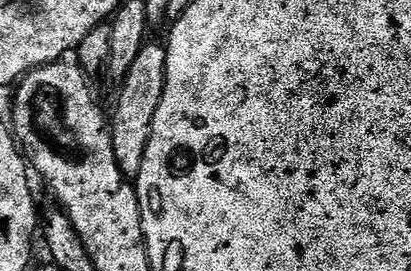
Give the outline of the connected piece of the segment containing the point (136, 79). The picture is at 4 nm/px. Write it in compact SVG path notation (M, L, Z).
M162 42L144 43L141 53L137 53L129 73L121 80L123 87L119 91L119 100L115 103L115 116L109 119L111 140L113 141L113 157L117 157L117 165L128 180L134 181L141 173L141 161L145 157L145 145L149 145L149 137L153 129L153 117L157 113L157 105L161 105L161 97L165 89L165 73L167 72L167 49Z

